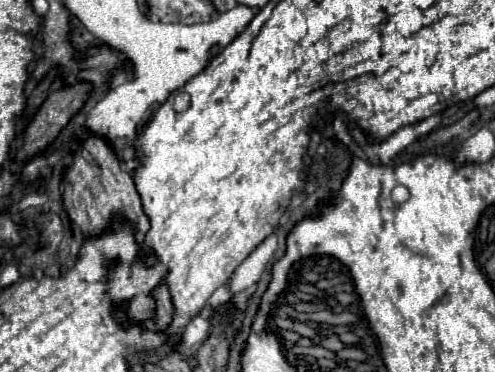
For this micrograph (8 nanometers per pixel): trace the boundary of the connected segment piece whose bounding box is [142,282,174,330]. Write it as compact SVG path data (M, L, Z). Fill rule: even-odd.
M162 282L152 292L152 296L156 298L156 316L150 322L142 322L142 326L148 328L148 330L164 330L170 324L172 314L174 314L174 306L172 306L172 300L170 300L170 292L166 290L166 284Z

